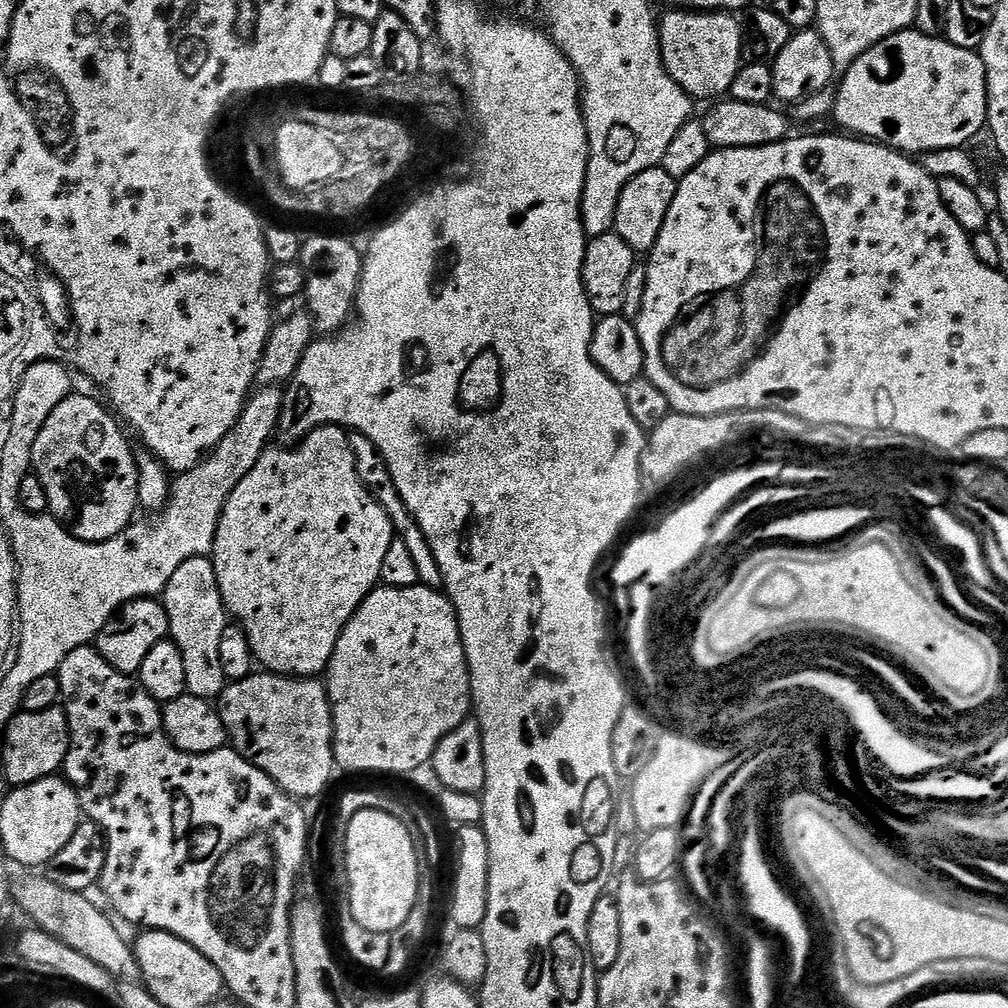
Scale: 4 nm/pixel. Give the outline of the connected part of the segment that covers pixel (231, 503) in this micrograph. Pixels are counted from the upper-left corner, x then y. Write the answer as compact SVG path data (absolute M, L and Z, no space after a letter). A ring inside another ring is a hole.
M324 424L295 446L276 447L269 446L254 462L254 470L234 486L218 522L211 559L224 607L248 635L253 657L267 671L316 678L327 669L334 646L360 603L381 583L382 561L394 529L386 510L360 481L345 429Z

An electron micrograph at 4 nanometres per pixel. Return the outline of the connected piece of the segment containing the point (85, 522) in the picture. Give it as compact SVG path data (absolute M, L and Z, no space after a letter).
M79 394L66 397L55 406L42 430L38 431L38 438L32 447L32 467L34 475L42 478L42 486L46 486L48 512L73 536L91 544L121 535L124 529L133 523L135 516L132 515L138 512L140 502L136 452L128 445L128 440L124 437L125 429L118 423L117 417L103 403L101 404Z

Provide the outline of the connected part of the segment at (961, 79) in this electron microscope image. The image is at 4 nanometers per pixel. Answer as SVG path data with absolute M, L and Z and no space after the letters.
M915 30L899 32L866 50L866 54L857 58L849 68L843 69L839 80L840 89L834 92L831 119L836 119L845 133L885 144L897 152L923 154L963 148L971 145L971 140L980 131L985 131L988 122L986 66L979 51L954 46L947 38L927 36Z

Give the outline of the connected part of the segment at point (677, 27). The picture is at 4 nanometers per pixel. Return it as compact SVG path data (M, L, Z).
M668 10L668 13L658 20L660 30L660 53L664 59L666 70L686 90L686 94L692 97L693 101L708 100L716 102L727 97L732 90L734 74L738 74L742 57L742 34L740 33L740 20L735 15L723 10L709 12L707 10Z

